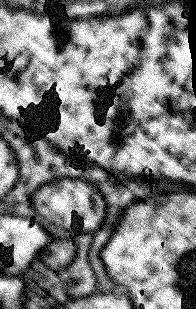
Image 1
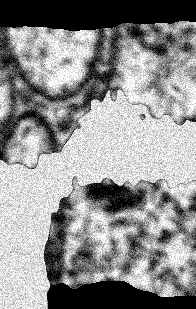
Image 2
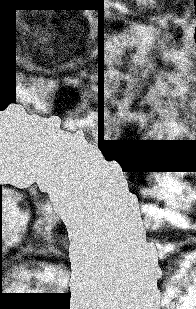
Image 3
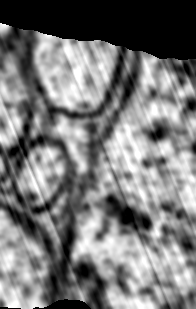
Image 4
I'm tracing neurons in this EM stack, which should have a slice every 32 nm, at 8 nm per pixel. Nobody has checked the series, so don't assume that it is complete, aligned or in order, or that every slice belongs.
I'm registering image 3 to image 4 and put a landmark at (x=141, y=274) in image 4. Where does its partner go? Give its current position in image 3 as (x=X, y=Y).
(x=183, y=124)

